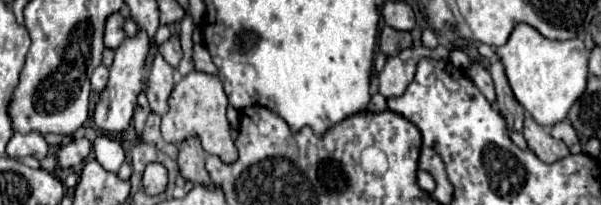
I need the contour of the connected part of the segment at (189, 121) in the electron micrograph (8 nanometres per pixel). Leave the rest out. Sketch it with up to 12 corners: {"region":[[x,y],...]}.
{"region":[[191,71],[175,85],[163,139],[199,137],[209,155],[237,159],[219,77]]}

